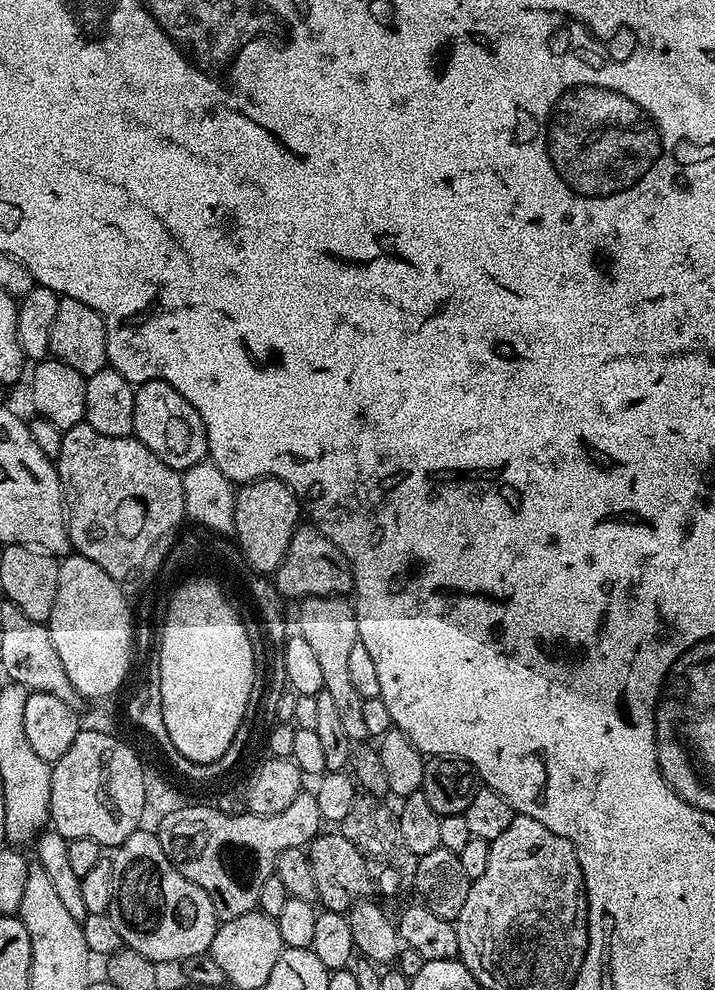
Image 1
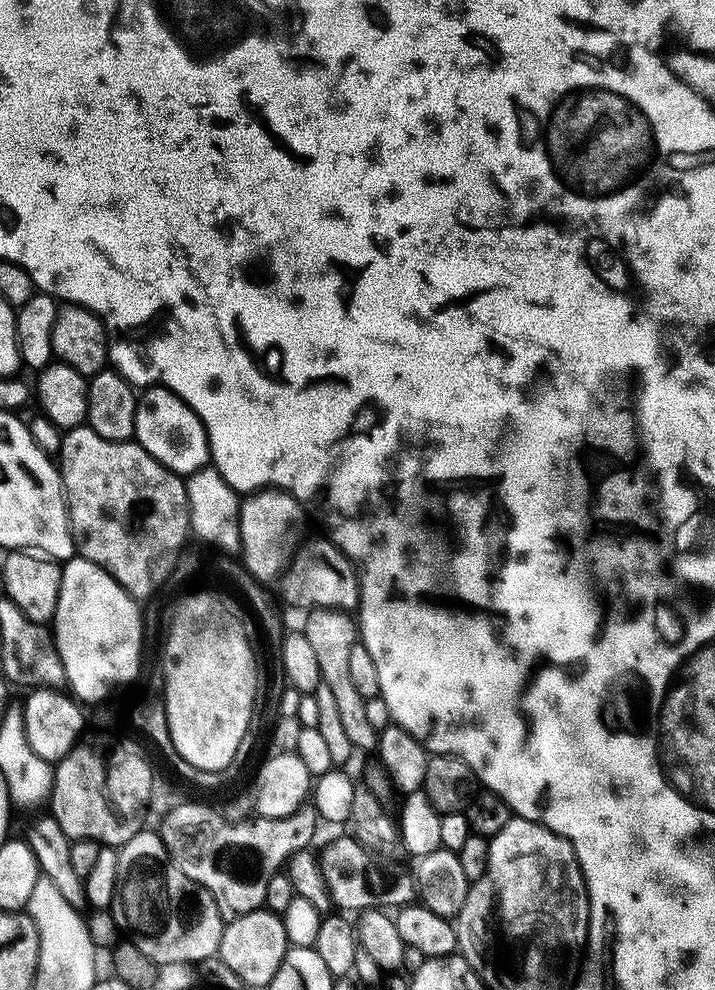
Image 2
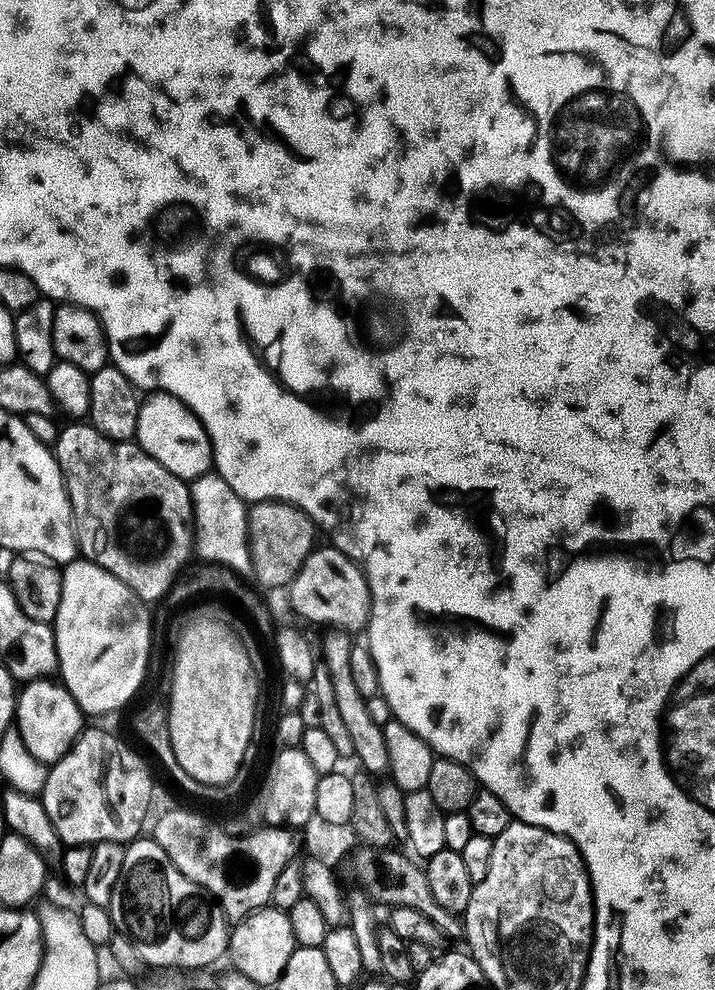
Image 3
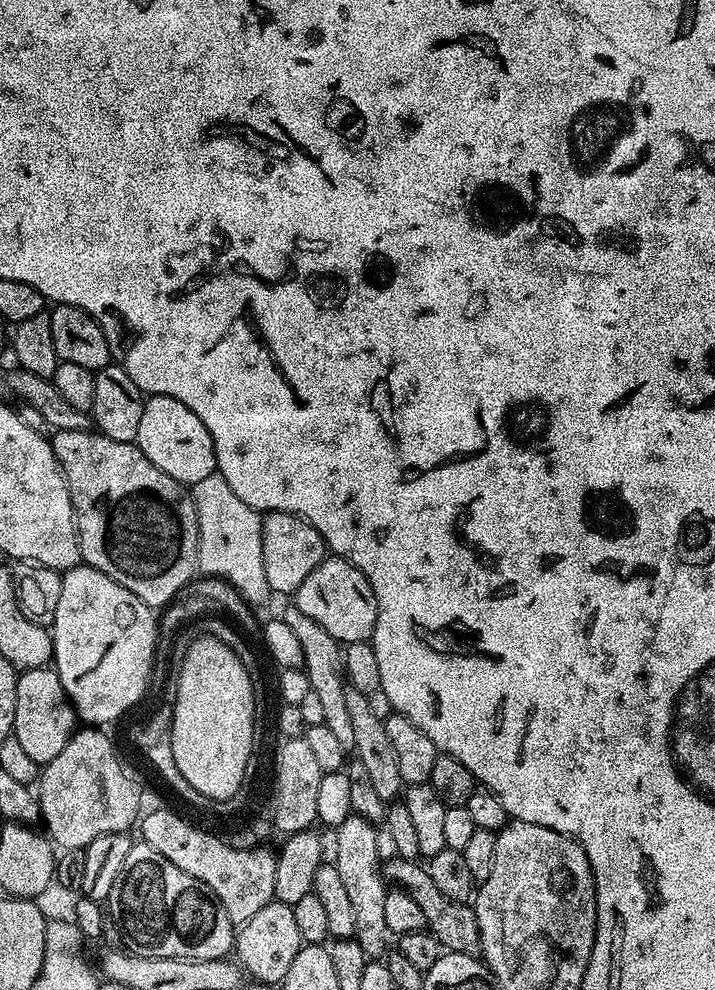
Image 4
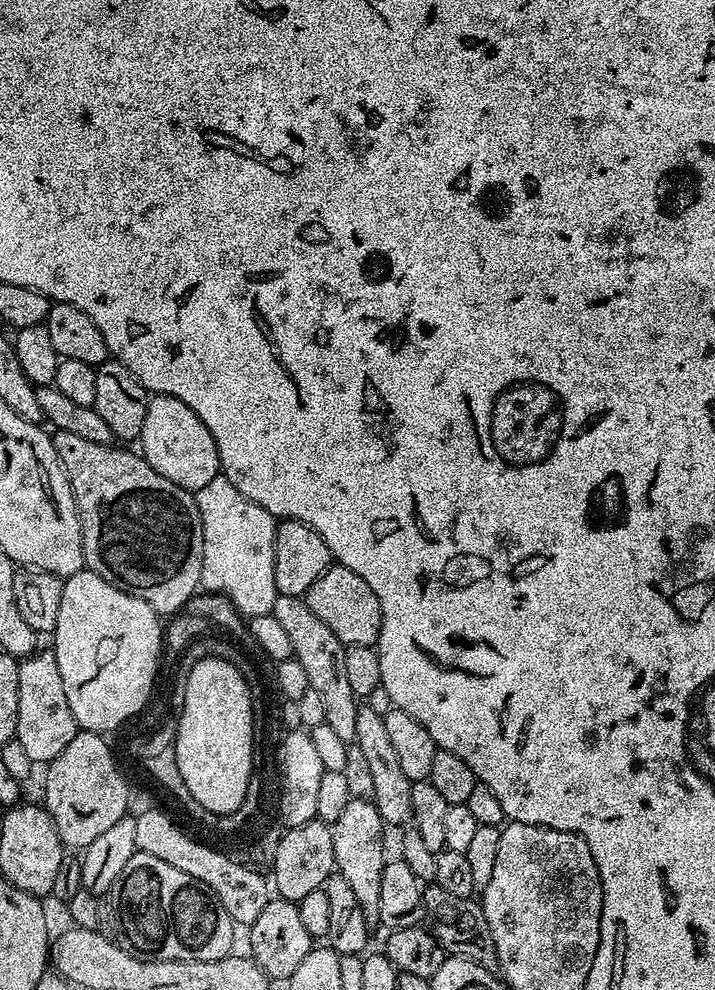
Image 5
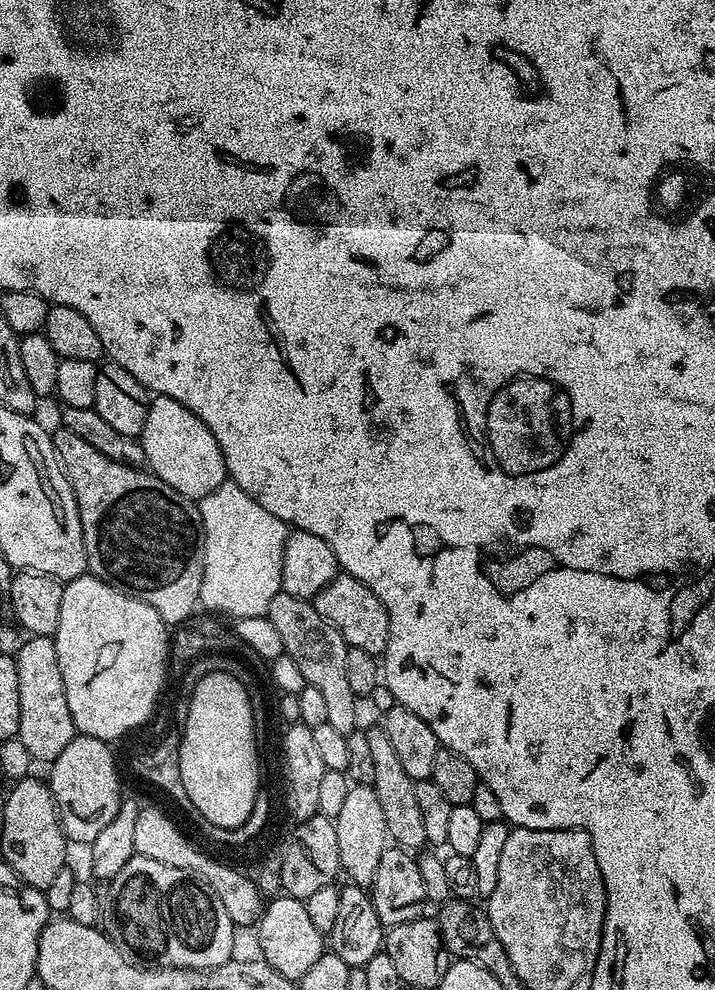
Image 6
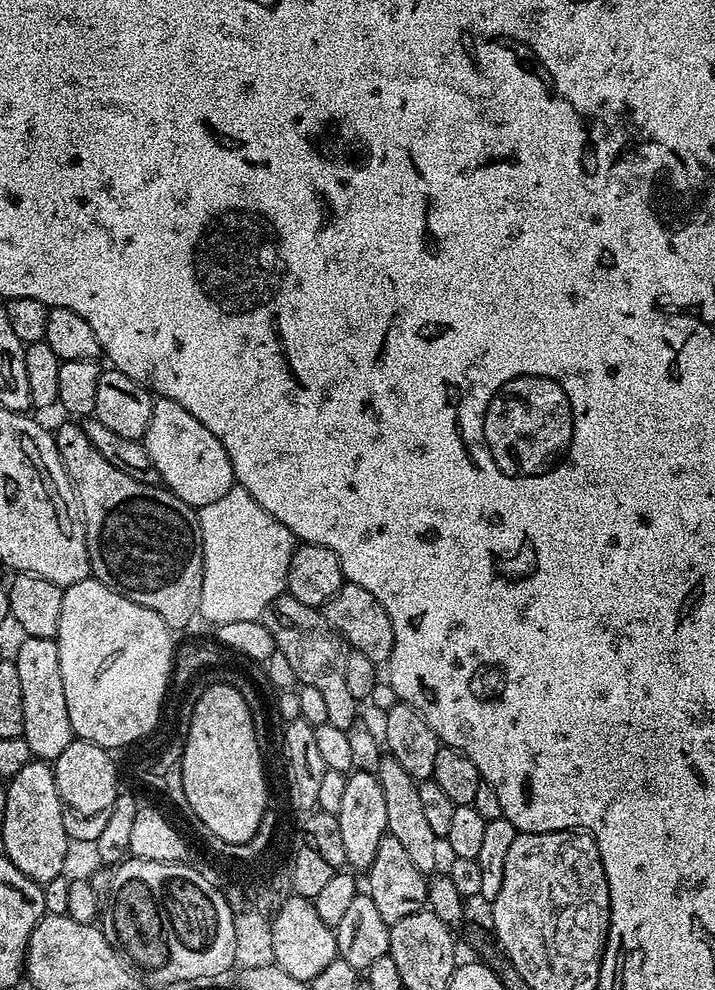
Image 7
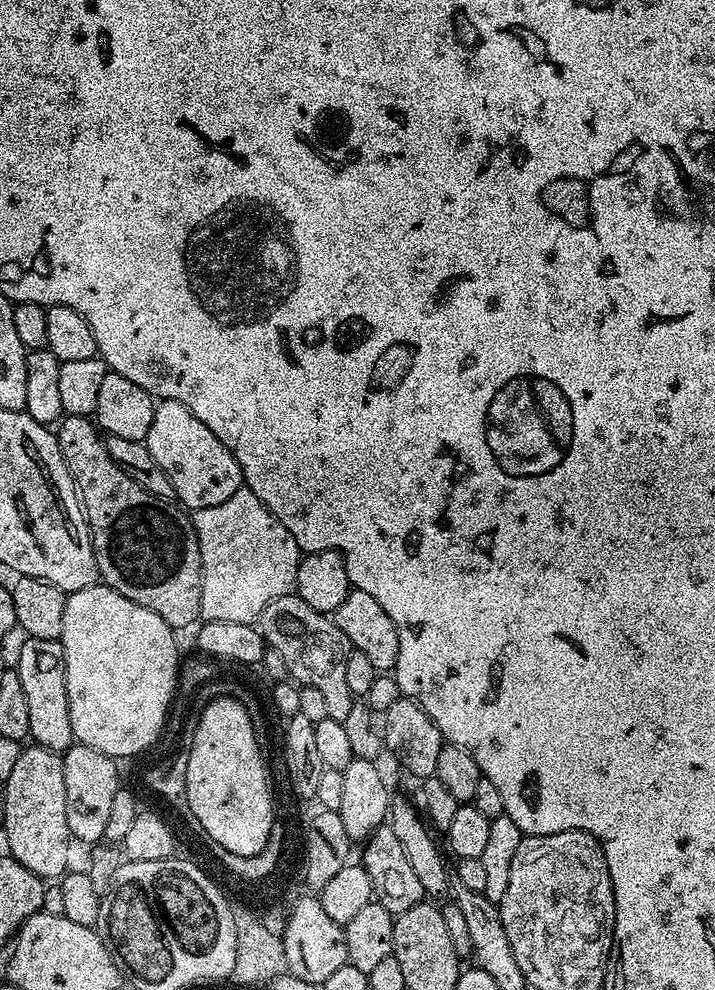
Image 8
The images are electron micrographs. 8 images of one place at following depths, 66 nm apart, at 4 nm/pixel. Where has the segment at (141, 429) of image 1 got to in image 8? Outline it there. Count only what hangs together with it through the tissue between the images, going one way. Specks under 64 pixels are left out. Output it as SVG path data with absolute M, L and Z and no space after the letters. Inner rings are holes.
M162 400L157 403L154 422L150 422L150 434L144 444L154 462L166 470L166 478L170 478L176 491L176 500L184 503L188 510L218 506L242 487L240 463L234 454L218 442L206 422L198 422L182 402Z

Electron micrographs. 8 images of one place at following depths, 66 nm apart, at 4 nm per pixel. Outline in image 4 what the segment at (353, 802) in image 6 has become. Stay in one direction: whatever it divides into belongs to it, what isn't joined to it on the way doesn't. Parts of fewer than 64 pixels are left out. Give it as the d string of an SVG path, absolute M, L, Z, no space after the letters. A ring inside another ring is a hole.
M350 815L335 829L336 857L334 863L342 883L346 885L346 894L350 894L350 903L354 906L355 940L369 958L380 958L385 955L384 936L389 935L384 913L386 881L382 875L380 844L376 841L377 829L366 818Z

